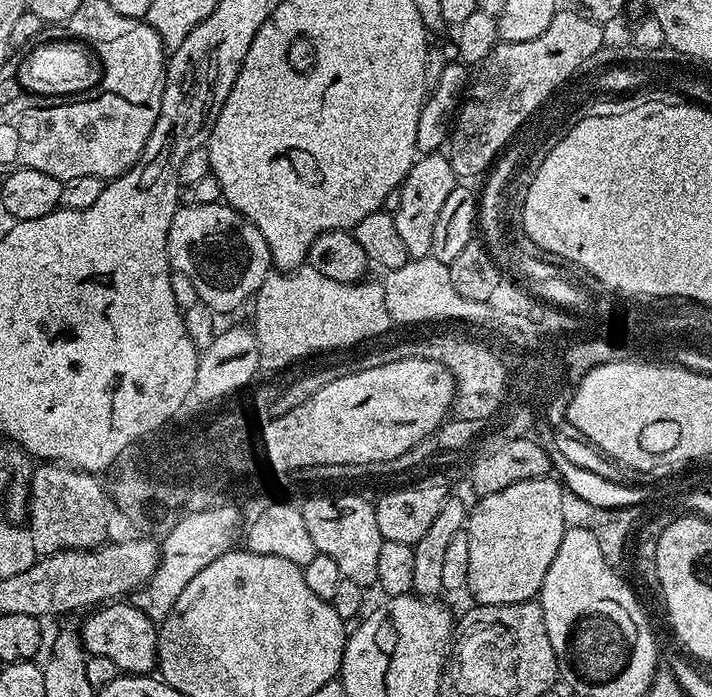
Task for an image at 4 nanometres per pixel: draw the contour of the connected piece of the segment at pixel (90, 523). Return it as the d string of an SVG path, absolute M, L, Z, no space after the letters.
M40 462L37 468L30 472L29 506L26 519L26 529L33 539L37 557L53 556L59 552L83 552L95 550L109 539L108 536L108 506L110 496L104 493L97 477L78 468L70 468L64 462Z

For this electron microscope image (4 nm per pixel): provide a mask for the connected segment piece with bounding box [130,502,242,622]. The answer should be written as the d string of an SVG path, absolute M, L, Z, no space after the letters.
M226 503L214 509L203 509L203 515L195 516L191 519L178 519L167 529L168 532L162 539L160 544L160 561L154 570L154 574L146 583L131 593L130 602L138 610L142 610L142 614L146 614L146 618L163 622L170 614L170 610L174 610L174 602L178 602L178 594L182 594L182 590L186 590L186 585L190 583L200 571L206 570L206 566L210 566L210 562L214 562L214 558L218 558L222 554L233 551L237 547L236 539L241 539L242 523L238 520L237 509L231 503Z

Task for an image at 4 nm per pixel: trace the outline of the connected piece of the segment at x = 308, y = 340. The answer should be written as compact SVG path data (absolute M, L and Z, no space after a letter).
M301 266L290 273L271 271L256 292L253 306L256 322L253 322L252 328L259 343L261 367L265 371L280 370L316 352L367 343L385 335L384 332L392 326L381 283L370 280L355 284L335 282L311 266Z

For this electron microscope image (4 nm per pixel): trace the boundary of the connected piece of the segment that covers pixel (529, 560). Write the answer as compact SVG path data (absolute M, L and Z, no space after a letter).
M543 476L537 480L514 482L514 486L506 486L506 490L498 490L498 494L479 497L476 505L471 505L467 513L466 531L470 538L470 574L467 591L477 605L481 604L517 604L523 600L531 600L537 595L546 578L546 570L550 570L550 562L554 562L554 554L558 554L558 546L562 546L565 523L562 518L562 494L565 489L556 478Z

